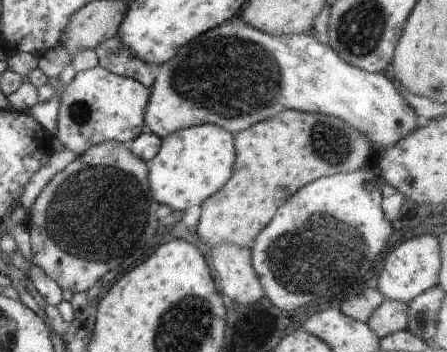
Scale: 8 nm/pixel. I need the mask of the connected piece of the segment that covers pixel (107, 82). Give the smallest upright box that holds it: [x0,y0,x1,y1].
[55,65,150,156]

